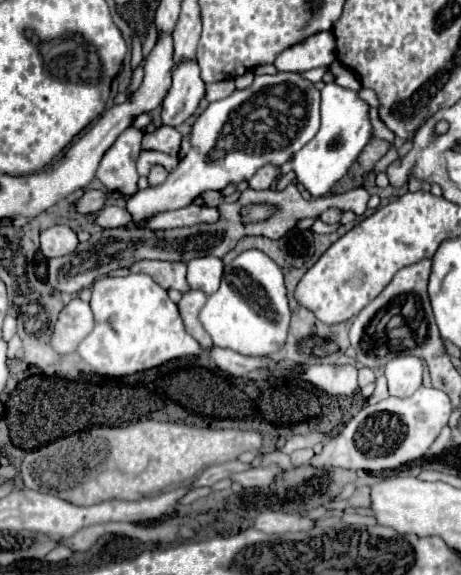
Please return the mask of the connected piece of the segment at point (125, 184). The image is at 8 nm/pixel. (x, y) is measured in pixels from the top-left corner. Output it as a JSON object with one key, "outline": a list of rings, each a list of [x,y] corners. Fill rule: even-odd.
{"outline":[[[128,128],[102,156],[100,166],[96,170],[96,178],[108,188],[108,192],[120,192],[124,198],[130,198],[138,192],[136,158],[142,150],[140,140],[140,130]]]}

